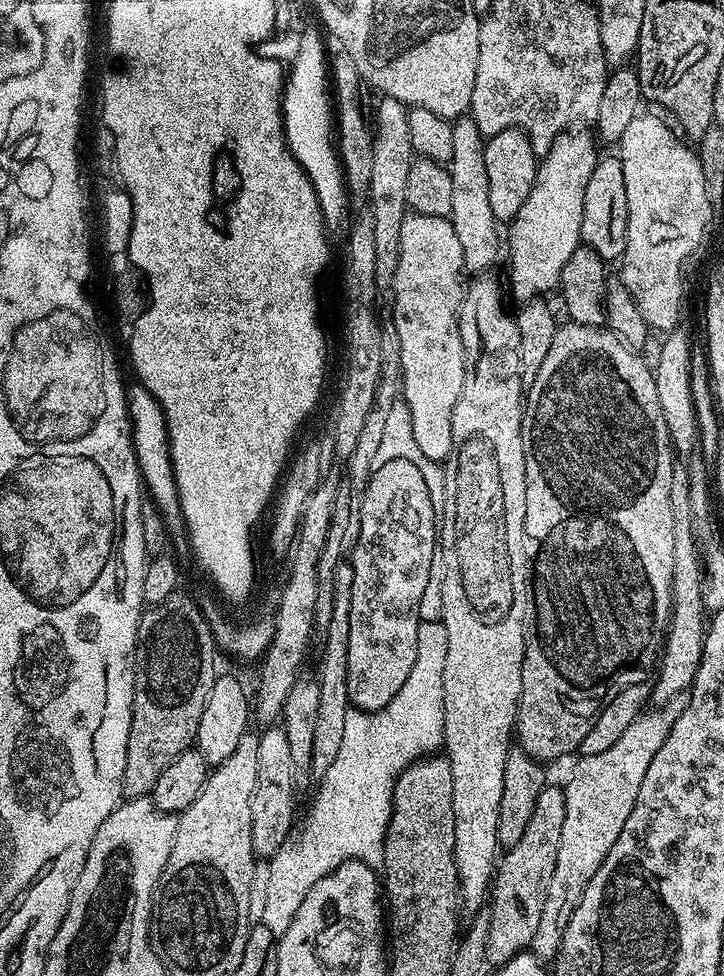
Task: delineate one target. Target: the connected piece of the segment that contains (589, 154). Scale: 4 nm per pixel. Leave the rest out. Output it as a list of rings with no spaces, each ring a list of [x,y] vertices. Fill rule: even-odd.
[[[569,130],[553,142],[550,150],[539,161],[530,198],[522,202],[522,210],[518,210],[518,214],[510,222],[509,228],[512,229],[506,232],[506,256],[508,252],[508,260],[512,263],[508,268],[508,276],[512,279],[512,292],[520,302],[543,297],[548,294],[544,292],[551,288],[553,291],[559,285],[562,266],[566,266],[570,254],[581,247],[582,198],[586,198],[586,182],[590,182],[590,174],[594,174],[598,159],[596,144],[598,145],[597,137],[591,131]]]

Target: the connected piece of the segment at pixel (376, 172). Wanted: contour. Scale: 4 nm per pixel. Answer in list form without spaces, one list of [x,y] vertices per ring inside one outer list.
[[[389,96],[379,101],[374,116],[374,135],[372,149],[374,150],[374,166],[370,170],[368,200],[372,204],[372,229],[374,230],[374,250],[378,252],[378,270],[376,279],[380,282],[391,281],[398,266],[400,257],[400,235],[402,222],[409,211],[406,198],[406,181],[410,178],[410,166],[414,159],[412,143],[410,142],[409,105],[398,102]]]

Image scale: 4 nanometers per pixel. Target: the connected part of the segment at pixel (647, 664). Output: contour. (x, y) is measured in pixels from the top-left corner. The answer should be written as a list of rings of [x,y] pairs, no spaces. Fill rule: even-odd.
[[[564,322],[557,327],[554,334],[554,342],[550,342],[550,350],[546,350],[546,358],[542,361],[542,366],[538,366],[538,374],[531,377],[526,388],[526,399],[524,402],[524,457],[526,458],[526,522],[524,523],[524,533],[528,535],[529,541],[534,548],[534,559],[530,564],[530,604],[534,609],[534,631],[524,642],[524,661],[522,662],[522,694],[520,695],[520,705],[516,711],[516,726],[514,729],[515,739],[518,746],[530,758],[541,762],[548,760],[560,760],[563,756],[575,753],[580,747],[582,738],[590,731],[590,726],[598,718],[598,714],[614,698],[618,698],[621,690],[626,690],[626,686],[645,683],[653,675],[658,664],[658,657],[662,652],[668,631],[668,620],[672,616],[672,575],[674,574],[674,514],[670,506],[670,486],[672,485],[672,465],[674,463],[674,447],[671,436],[668,433],[666,420],[663,418],[662,405],[658,400],[658,386],[655,385],[655,375],[650,364],[640,357],[641,353],[635,348],[629,348],[620,337],[614,335],[607,327],[601,326],[591,328],[581,324]]]

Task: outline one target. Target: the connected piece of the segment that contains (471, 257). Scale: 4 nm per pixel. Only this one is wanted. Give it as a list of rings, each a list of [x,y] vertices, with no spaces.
[[[465,114],[452,125],[454,150],[446,165],[450,174],[450,182],[454,182],[450,219],[454,226],[454,234],[458,234],[458,242],[462,245],[464,267],[469,273],[480,274],[496,260],[496,255],[502,252],[502,232],[499,232],[498,221],[494,218],[494,209],[490,206],[490,181],[486,178],[486,154],[484,146],[486,137],[480,133],[471,115]]]

